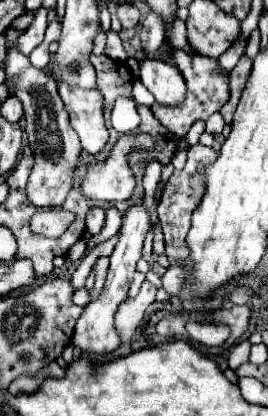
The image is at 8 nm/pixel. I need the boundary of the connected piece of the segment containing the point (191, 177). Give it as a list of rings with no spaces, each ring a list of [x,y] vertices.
[[[196,144],[192,148],[188,148],[188,162],[184,166],[184,170],[174,172],[172,178],[168,180],[160,204],[158,204],[158,218],[162,224],[162,232],[164,232],[164,242],[166,242],[166,256],[172,260],[186,260],[188,258],[188,244],[186,244],[186,234],[190,230],[190,216],[196,210],[196,206],[200,204],[200,198],[204,196],[204,176],[200,176],[198,166],[204,164],[212,164],[218,158],[218,152],[214,148],[206,148],[202,144]]]

